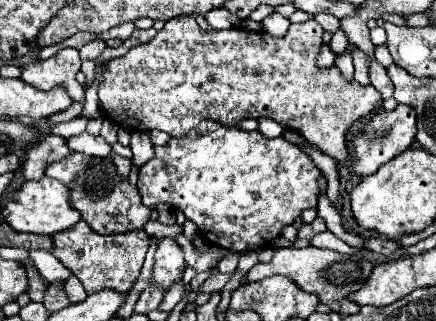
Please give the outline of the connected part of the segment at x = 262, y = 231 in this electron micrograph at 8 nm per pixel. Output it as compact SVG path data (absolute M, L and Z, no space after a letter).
M203 120L183 140L171 138L167 146L155 146L155 156L141 166L141 202L155 206L165 202L179 208L187 220L195 222L200 234L211 244L243 254L265 248L277 238L283 226L293 224L305 208L315 208L319 198L319 168L303 152L285 138L265 138L263 134L229 128L211 120Z

